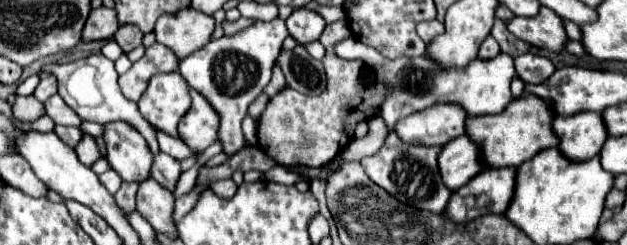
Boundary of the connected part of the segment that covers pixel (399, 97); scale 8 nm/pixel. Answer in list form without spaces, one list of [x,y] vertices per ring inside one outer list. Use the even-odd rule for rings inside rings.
[[[351,37],[337,43],[335,53],[341,58],[363,60],[375,70],[375,74],[387,90],[385,100],[381,104],[381,116],[389,128],[393,128],[397,120],[423,108],[431,108],[433,104],[459,104],[467,112],[467,116],[481,116],[503,112],[503,108],[513,100],[509,90],[511,78],[515,76],[513,58],[503,52],[491,60],[477,58],[463,68],[443,68],[427,54],[413,58],[399,56],[395,60],[389,60],[375,52],[375,48],[365,46],[361,41]]]

